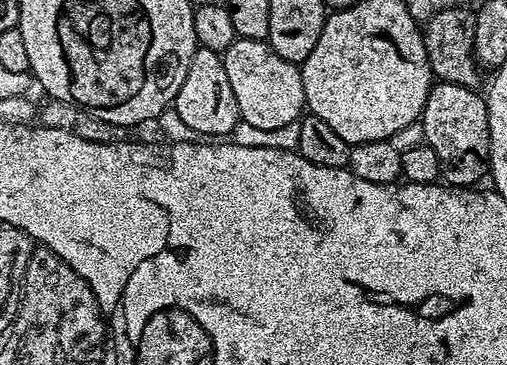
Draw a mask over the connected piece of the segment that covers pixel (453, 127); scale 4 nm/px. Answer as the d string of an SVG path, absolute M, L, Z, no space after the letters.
M433 83L428 91L422 117L424 143L438 154L443 183L457 188L472 188L489 175L490 122L487 99L477 89L466 86Z

